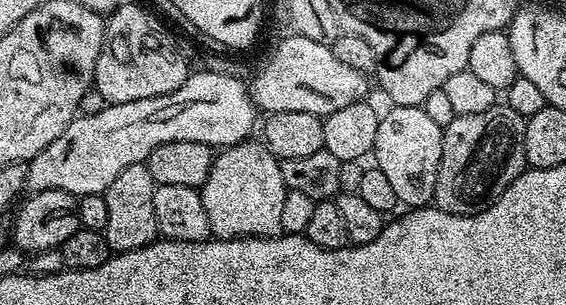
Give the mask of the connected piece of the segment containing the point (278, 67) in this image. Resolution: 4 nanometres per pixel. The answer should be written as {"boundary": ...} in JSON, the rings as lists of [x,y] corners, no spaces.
{"boundary":[[[290,33],[273,50],[273,55],[265,62],[265,67],[258,72],[251,82],[253,105],[266,115],[279,112],[311,112],[322,116],[331,112],[339,112],[339,108],[347,108],[347,104],[355,104],[366,97],[366,75],[360,74],[355,68],[343,64],[335,56],[332,46],[324,46],[315,40],[307,40],[307,36]]]}

